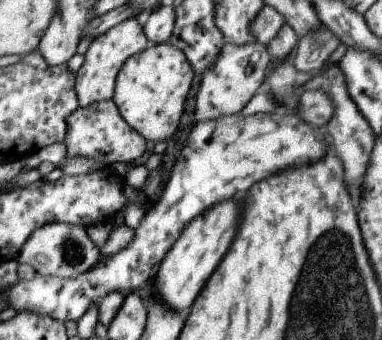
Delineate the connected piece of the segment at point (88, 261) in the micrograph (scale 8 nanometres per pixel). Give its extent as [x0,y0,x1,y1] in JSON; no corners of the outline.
[16,222,101,279]

